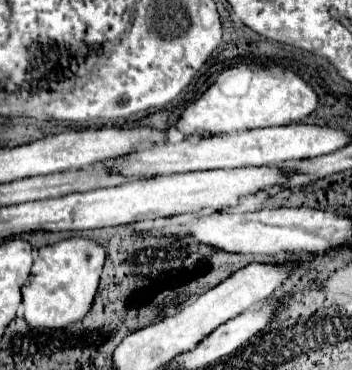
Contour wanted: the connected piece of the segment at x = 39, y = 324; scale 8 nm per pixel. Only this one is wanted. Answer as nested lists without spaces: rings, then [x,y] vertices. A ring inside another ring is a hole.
[[[84,237],[64,239],[52,247],[38,249],[38,257],[32,265],[32,275],[22,287],[24,319],[30,329],[66,329],[70,323],[82,321],[98,293],[102,265],[102,247]]]

